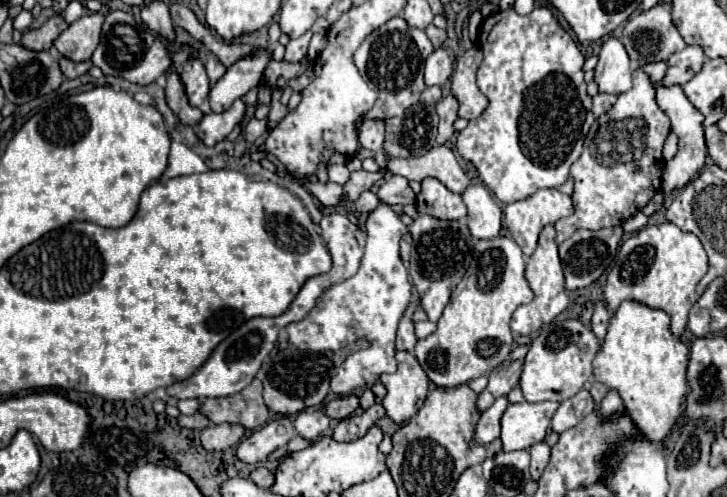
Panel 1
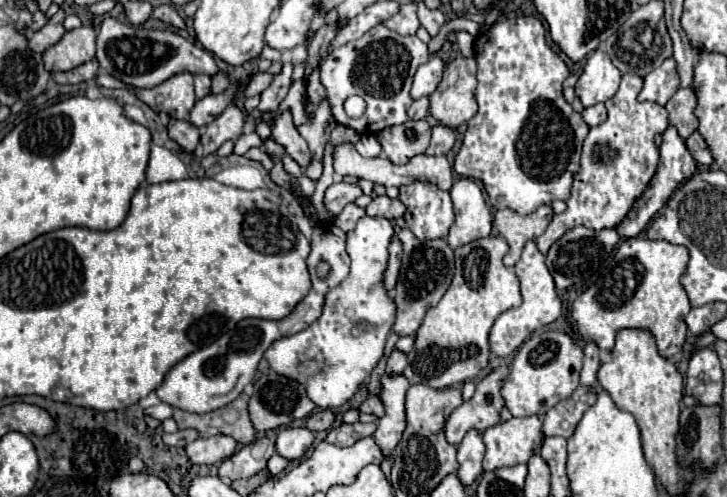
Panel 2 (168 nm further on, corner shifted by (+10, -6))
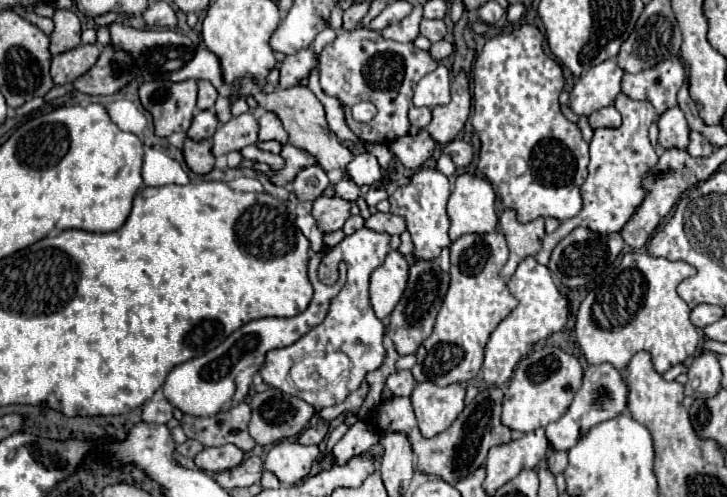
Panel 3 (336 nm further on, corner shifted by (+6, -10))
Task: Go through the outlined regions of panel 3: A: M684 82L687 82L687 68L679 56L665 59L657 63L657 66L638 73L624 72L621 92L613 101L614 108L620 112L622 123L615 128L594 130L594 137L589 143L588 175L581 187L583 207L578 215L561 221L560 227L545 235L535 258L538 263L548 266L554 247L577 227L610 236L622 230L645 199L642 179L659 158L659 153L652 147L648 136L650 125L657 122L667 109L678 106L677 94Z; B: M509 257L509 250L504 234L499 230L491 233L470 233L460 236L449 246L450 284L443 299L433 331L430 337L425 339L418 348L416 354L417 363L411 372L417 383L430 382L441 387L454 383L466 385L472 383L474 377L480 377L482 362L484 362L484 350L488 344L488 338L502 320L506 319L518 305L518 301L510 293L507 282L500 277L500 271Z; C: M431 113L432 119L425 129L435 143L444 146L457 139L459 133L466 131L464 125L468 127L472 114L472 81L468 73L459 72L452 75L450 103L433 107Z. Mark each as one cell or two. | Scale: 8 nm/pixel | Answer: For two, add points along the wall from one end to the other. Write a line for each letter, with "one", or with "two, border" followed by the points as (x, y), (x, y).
A: two, border (620, 92), (631, 98), (648, 101), (658, 116)
B: one
C: one

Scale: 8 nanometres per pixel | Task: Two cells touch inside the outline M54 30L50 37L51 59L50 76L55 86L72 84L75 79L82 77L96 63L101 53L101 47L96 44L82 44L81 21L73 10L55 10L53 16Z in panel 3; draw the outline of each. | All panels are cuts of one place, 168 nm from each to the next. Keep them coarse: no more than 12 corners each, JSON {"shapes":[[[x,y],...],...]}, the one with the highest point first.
{"shapes":[[[55,10],[52,56],[82,44],[81,21],[73,10]],[[81,44],[51,59],[55,86],[72,84],[96,63],[101,47]]]}

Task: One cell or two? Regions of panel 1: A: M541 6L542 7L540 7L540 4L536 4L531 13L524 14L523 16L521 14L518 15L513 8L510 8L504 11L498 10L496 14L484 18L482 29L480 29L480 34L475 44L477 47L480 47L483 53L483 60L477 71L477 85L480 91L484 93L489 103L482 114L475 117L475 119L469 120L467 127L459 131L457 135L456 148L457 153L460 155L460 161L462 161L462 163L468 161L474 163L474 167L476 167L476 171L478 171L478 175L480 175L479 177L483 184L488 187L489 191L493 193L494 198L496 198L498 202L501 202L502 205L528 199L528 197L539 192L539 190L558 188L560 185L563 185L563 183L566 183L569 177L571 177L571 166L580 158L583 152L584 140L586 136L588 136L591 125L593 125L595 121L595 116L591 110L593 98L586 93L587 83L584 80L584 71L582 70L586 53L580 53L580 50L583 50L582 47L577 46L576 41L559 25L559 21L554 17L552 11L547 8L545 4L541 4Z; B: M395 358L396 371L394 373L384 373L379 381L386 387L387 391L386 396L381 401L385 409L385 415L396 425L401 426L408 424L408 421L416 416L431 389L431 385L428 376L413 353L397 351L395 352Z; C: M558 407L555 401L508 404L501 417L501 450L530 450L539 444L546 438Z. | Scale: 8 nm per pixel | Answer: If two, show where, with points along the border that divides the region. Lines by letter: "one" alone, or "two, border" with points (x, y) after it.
A: one
B: one
C: one

